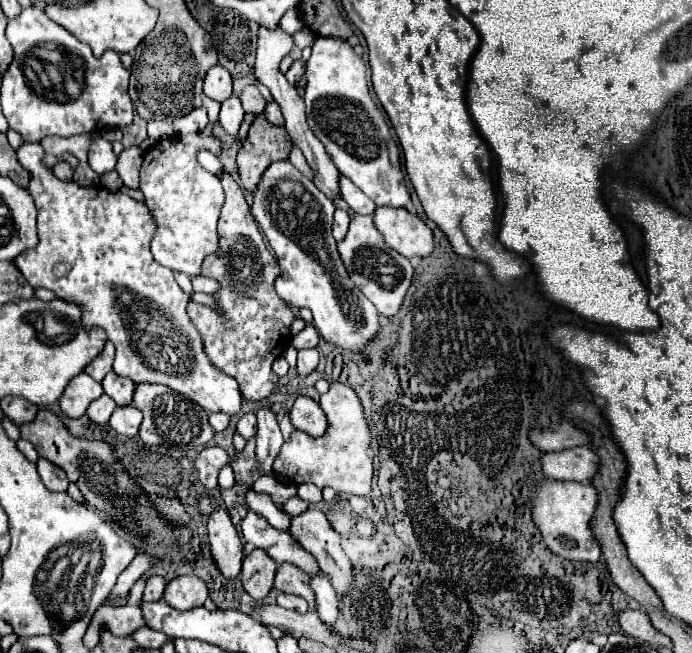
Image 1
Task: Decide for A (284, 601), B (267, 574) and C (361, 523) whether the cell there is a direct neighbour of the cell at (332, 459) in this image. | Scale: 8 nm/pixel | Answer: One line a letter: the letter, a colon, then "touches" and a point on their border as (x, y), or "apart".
A: apart
B: apart
C: apart

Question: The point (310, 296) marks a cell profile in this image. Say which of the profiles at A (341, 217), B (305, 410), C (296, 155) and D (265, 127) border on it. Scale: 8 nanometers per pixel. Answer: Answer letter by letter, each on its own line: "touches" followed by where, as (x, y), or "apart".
A: touches (332, 225)
B: apart
C: touches (300, 170)
D: touches (266, 169)

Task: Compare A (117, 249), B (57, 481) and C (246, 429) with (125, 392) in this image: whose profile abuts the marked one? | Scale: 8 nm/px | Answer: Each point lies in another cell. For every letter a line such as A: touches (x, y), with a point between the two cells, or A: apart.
A: touches (123, 376)
B: apart
C: apart

